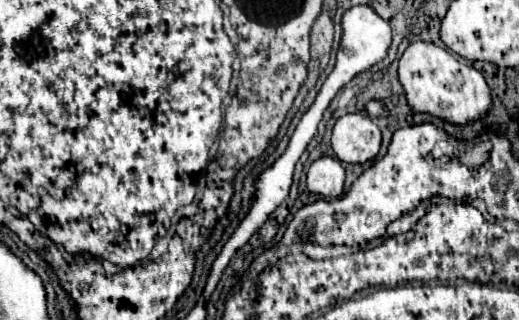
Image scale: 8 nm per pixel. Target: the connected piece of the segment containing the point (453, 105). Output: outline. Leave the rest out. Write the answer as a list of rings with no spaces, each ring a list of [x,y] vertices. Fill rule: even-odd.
[[[410,43],[400,57],[398,79],[414,113],[430,113],[452,123],[468,123],[484,115],[492,105],[490,87],[480,71],[460,63],[450,51],[432,43]]]

